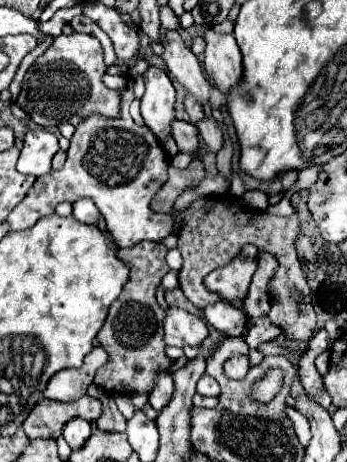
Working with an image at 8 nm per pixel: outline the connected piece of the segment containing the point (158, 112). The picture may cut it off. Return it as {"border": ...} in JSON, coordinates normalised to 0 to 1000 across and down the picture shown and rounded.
{"border":[[[432,143],[415,156],[415,182],[421,203],[409,208],[409,255],[455,299],[473,299],[478,290],[490,290],[490,264],[507,260],[501,251],[507,195],[484,160],[450,143]]]}

